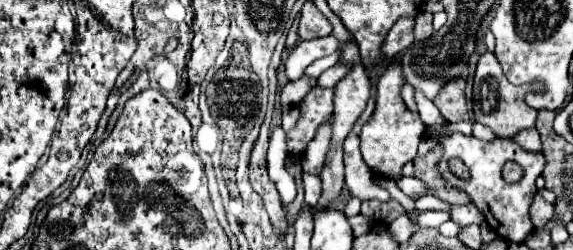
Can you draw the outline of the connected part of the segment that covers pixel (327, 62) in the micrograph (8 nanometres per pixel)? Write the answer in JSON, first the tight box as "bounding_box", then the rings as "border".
{"bounding_box":[304,51,340,78],"border":[[[336,51],[329,56],[317,59],[306,68],[304,74],[308,75],[309,77],[318,78],[322,72],[334,66],[338,62],[339,57],[340,57],[339,51]]]}

